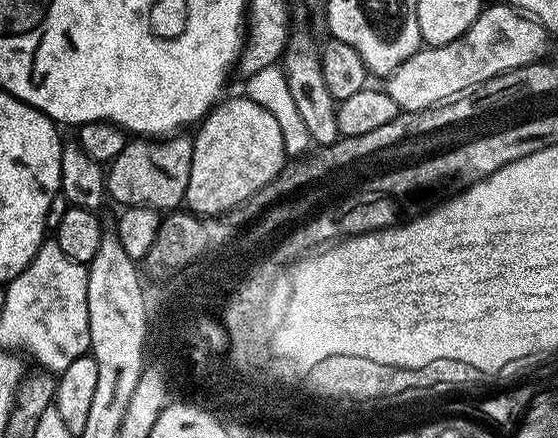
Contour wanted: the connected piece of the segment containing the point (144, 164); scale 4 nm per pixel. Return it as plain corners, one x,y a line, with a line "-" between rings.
190,134
132,138
106,168
106,194
123,203
124,208
154,207
160,213
173,212
186,200
192,165
193,139

